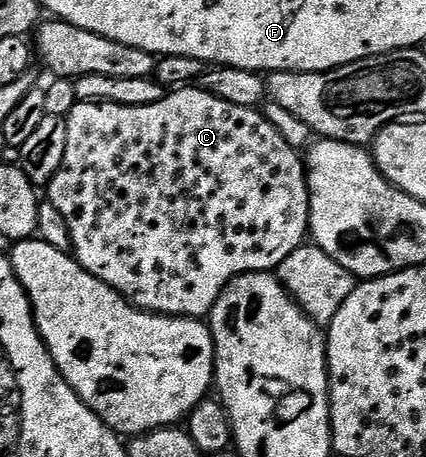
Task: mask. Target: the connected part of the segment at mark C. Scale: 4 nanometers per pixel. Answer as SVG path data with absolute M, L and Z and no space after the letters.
M187 84L182 88L175 88L170 92L164 93L163 99L157 104L141 104L140 106L126 106L125 104L117 104L116 102L76 101L74 103L75 107L69 112L66 111L65 114L67 131L69 132L68 138L65 139L65 160L61 160L61 168L57 172L57 176L53 176L53 180L45 188L45 198L46 201L53 204L53 208L57 208L57 212L61 212L61 216L65 216L65 224L69 224L71 249L75 261L80 262L90 274L97 276L97 280L114 286L115 291L120 296L127 299L132 306L138 306L140 310L146 310L152 314L170 314L172 318L197 318L203 320L210 315L211 310L215 307L215 301L221 296L223 289L225 289L238 274L278 271L279 265L295 250L298 250L300 246L304 245L311 224L311 209L309 208L311 193L307 187L307 167L304 159L301 157L300 151L296 149L296 147L288 144L285 136L281 136L281 132L277 132L277 128L262 112L258 109L250 110L249 108L241 108L241 104L229 104L229 100L221 100L216 94L211 94L202 88L196 88L196 90L194 90L195 88L194 85Z

